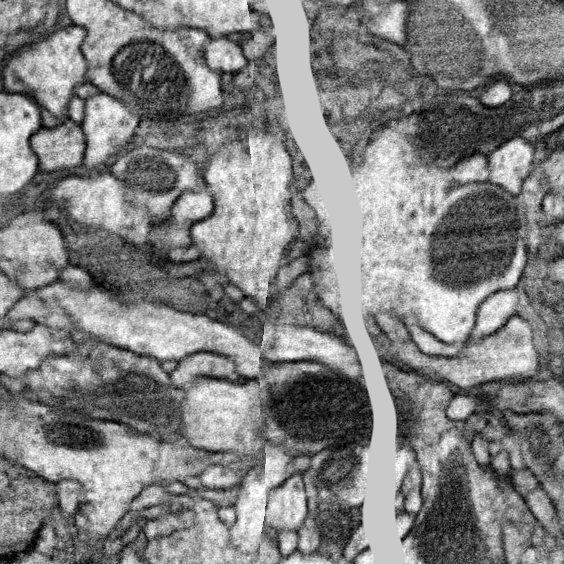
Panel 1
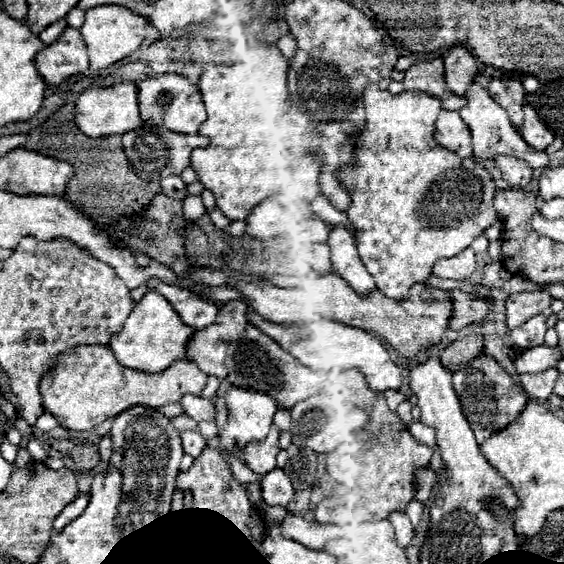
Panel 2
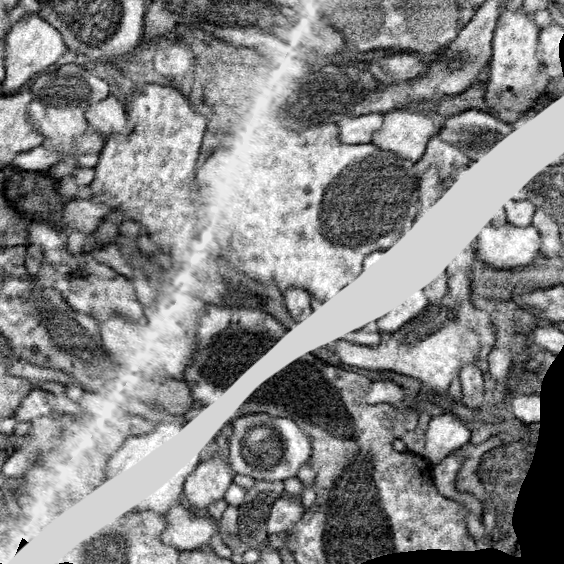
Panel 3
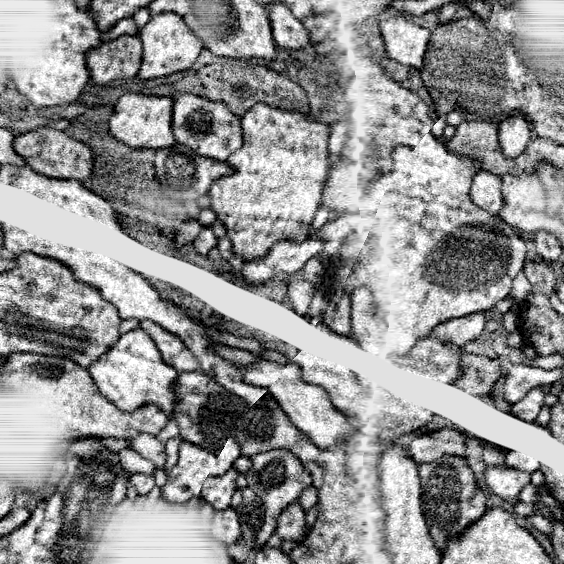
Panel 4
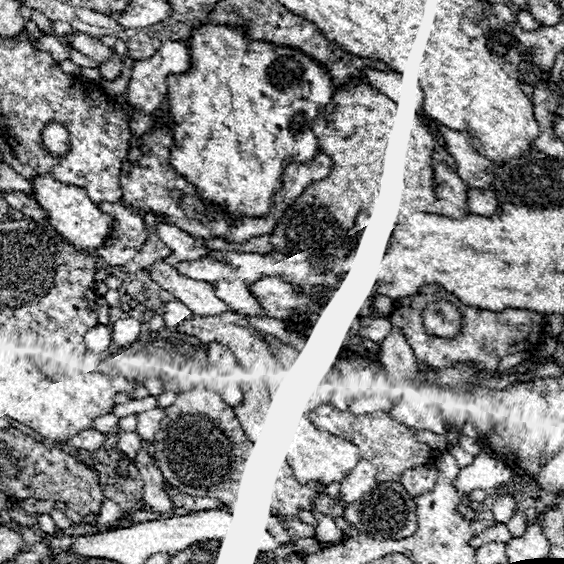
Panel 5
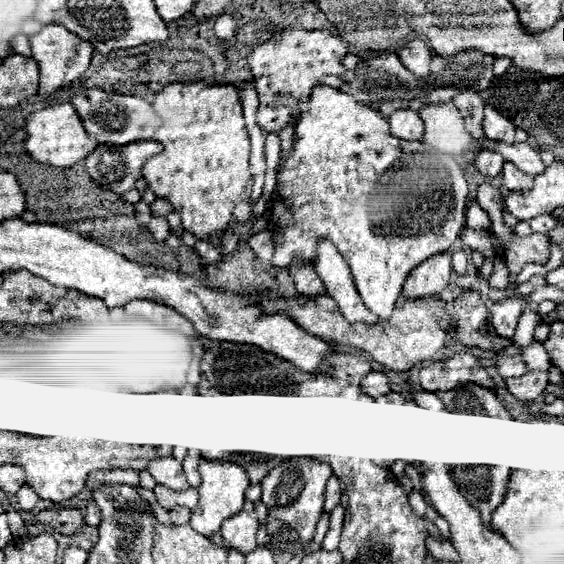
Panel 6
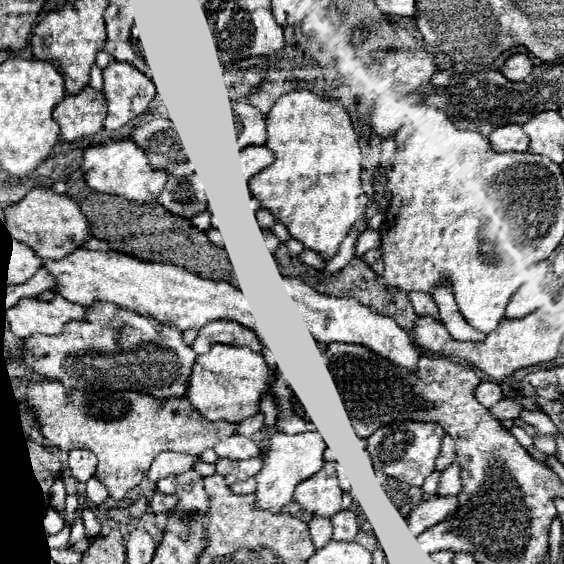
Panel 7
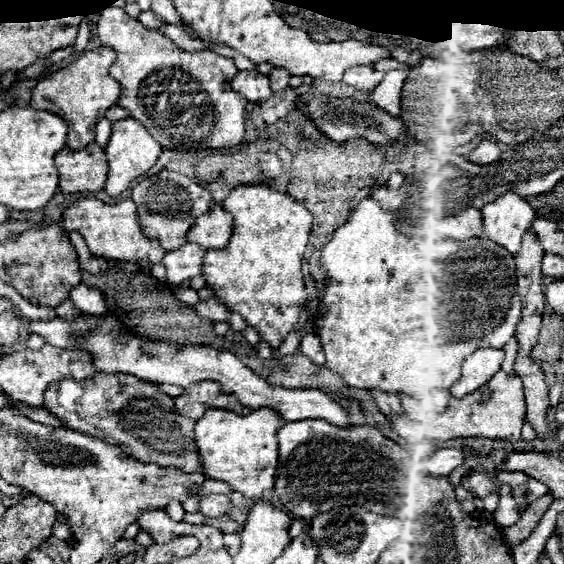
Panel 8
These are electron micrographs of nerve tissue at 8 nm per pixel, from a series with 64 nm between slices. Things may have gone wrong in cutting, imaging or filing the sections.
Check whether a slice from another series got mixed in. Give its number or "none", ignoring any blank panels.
5

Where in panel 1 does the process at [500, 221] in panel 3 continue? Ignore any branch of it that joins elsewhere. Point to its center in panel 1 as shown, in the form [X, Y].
[557, 205]

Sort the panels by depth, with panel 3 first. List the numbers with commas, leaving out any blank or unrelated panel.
3, 8, 1, 7, 6, 4, 2

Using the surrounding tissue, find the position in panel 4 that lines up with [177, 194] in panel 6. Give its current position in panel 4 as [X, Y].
[231, 221]

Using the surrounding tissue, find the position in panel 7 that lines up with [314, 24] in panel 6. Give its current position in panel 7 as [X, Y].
[408, 36]

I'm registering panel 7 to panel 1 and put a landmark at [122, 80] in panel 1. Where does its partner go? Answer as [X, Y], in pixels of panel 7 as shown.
[138, 52]

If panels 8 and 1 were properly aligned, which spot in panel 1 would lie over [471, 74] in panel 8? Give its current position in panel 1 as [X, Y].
[487, 16]

